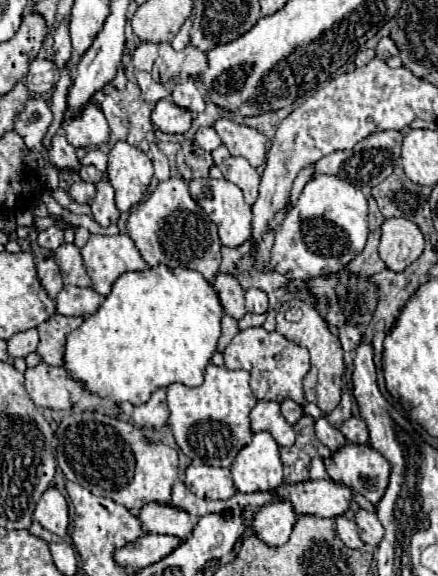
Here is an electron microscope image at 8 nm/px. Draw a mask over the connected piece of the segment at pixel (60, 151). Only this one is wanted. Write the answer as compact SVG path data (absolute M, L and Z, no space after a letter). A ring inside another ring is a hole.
M64 135L52 137L52 145L48 149L48 159L56 167L76 167L80 163L76 157L76 149L66 141Z

